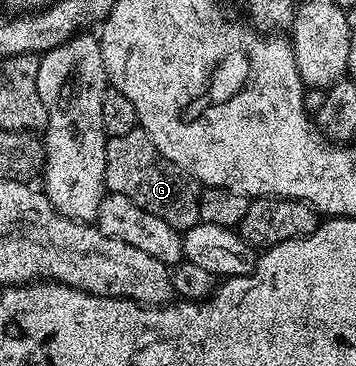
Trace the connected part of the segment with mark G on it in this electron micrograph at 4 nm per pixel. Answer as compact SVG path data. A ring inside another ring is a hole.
M144 130L122 136L111 136L105 142L105 186L109 192L131 198L135 206L163 218L167 226L185 233L188 228L201 223L199 202L202 185L175 162L168 160L151 142Z

